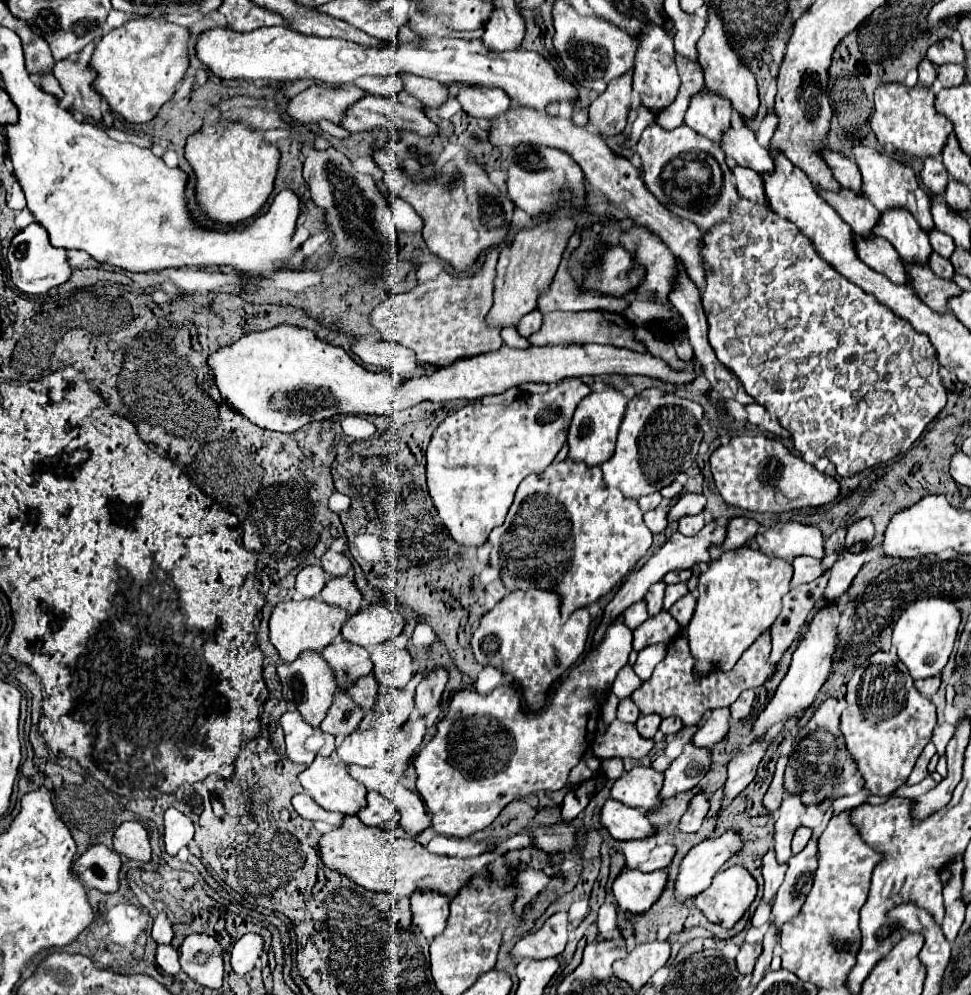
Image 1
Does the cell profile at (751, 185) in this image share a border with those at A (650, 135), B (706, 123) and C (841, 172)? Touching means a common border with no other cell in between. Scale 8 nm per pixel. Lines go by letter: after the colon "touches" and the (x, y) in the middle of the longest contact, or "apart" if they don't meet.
A: touches (734, 182)
B: apart
C: apart

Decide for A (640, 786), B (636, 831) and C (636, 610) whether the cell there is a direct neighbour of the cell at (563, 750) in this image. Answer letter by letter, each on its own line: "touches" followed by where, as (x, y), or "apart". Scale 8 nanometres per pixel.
A: apart
B: apart
C: touches (626, 624)

